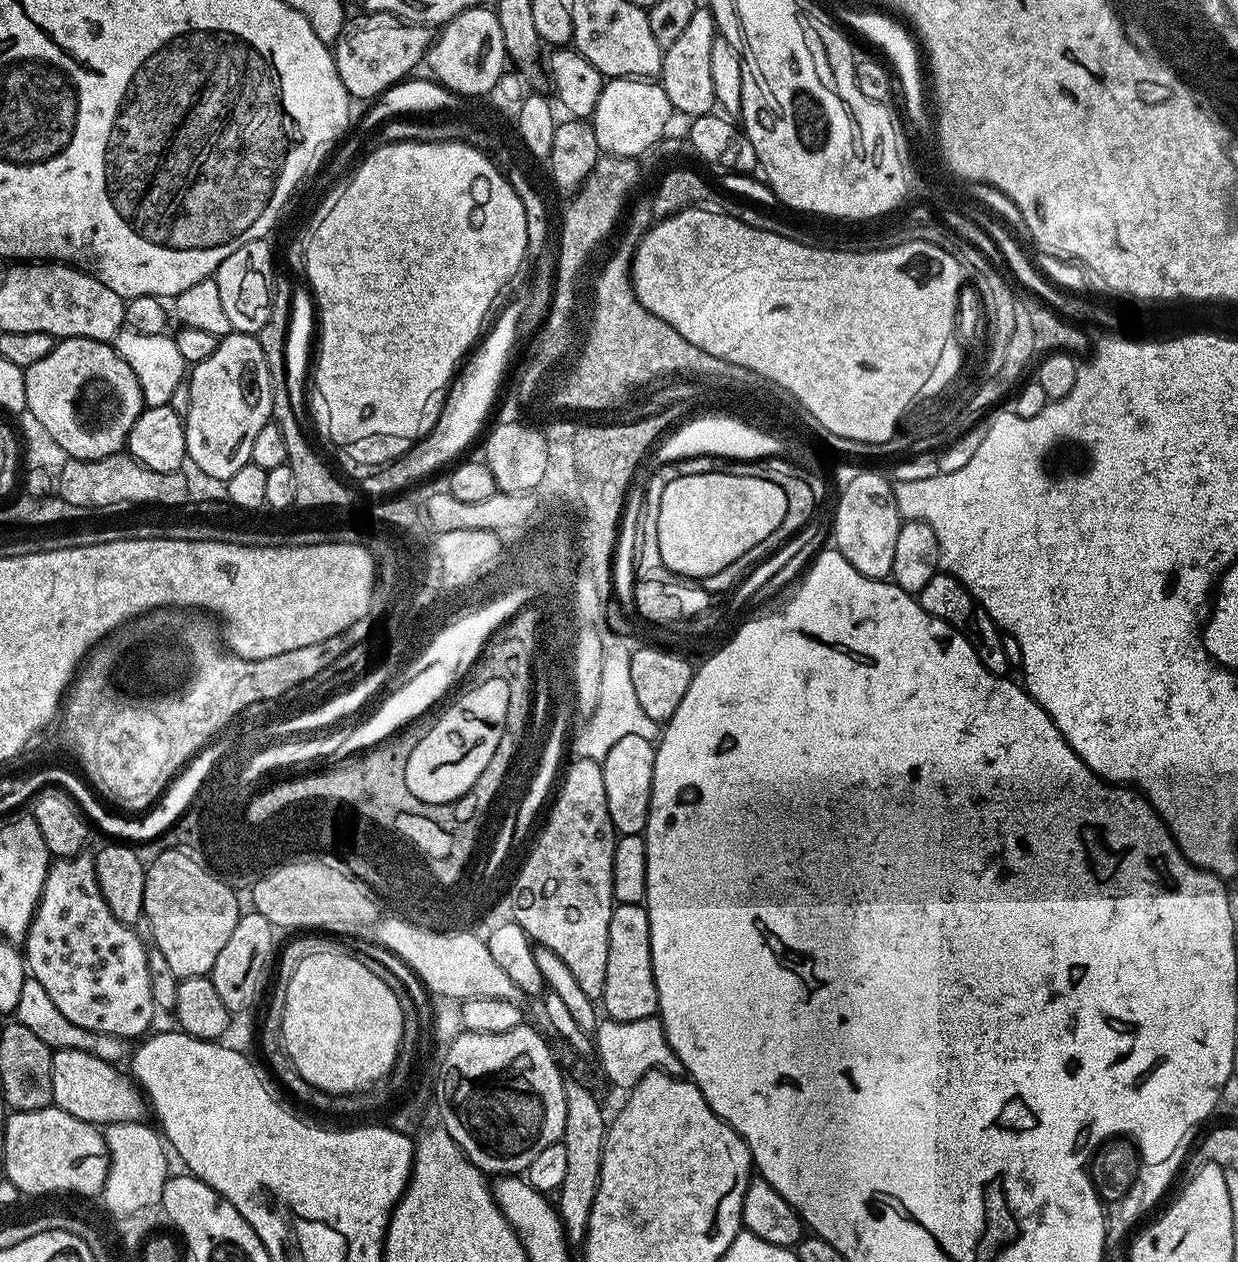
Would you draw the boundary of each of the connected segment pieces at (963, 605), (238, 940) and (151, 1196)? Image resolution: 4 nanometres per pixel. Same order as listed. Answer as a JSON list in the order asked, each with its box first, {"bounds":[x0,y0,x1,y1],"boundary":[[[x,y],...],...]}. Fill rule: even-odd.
[{"bounds":[918,570,1010,676],"boundary":[[[943,570],[937,572],[934,578],[930,578],[930,582],[926,582],[926,586],[922,586],[918,599],[922,610],[926,610],[926,614],[930,614],[934,618],[942,618],[951,628],[956,628],[967,638],[970,646],[974,646],[982,666],[986,666],[986,670],[990,670],[996,676],[1009,675],[1010,665],[1006,658],[1006,650],[1002,650],[1000,629],[996,627],[990,614],[986,614],[983,606],[968,593],[966,586],[962,586],[962,582],[958,582],[958,578],[949,576]]]},{"bounds":[210,910,278,1014],"boundary":[[[255,910],[245,911],[241,915],[238,926],[234,926],[234,934],[230,934],[230,939],[226,942],[226,946],[222,946],[218,958],[214,958],[210,978],[214,982],[214,990],[218,990],[229,1012],[239,1014],[247,1008],[254,1007],[259,1002],[264,987],[266,987],[265,992],[269,987],[268,975],[271,972],[273,975],[274,961],[278,956],[275,934],[277,935],[270,918]]]},{"bounds":[102,1122,170,1218],"boundary":[[[122,1122],[109,1124],[103,1129],[104,1140],[108,1144],[109,1161],[108,1177],[104,1183],[102,1199],[116,1218],[132,1215],[139,1208],[159,1205],[162,1201],[164,1183],[170,1179],[169,1153],[166,1151],[165,1141],[161,1133],[151,1123],[149,1124],[148,1122]]]}]

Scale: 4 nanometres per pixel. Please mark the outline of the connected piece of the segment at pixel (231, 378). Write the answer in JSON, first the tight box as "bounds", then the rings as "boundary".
{"bounds":[184,330,273,480],"boundary":[[[235,330],[228,333],[217,343],[214,354],[210,354],[210,358],[206,358],[202,362],[198,362],[191,369],[190,375],[186,380],[190,388],[190,412],[184,417],[184,433],[186,434],[186,450],[188,456],[198,464],[199,469],[203,473],[210,474],[213,478],[220,480],[229,480],[230,477],[242,470],[242,466],[250,463],[252,455],[250,449],[254,447],[254,437],[257,436],[258,430],[262,430],[262,426],[266,426],[273,419],[272,415],[272,387],[270,386],[270,370],[266,370],[266,358],[262,355],[262,346],[259,339],[255,335],[246,332],[237,332]]]}

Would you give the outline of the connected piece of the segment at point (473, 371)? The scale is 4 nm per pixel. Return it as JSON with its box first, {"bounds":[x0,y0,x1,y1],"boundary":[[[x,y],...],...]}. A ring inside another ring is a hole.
{"bounds":[362,304,525,498],"boundary":[[[512,304],[500,312],[496,321],[491,321],[490,327],[483,333],[482,339],[475,345],[474,351],[463,361],[458,375],[446,389],[443,397],[444,405],[428,430],[428,436],[413,446],[409,456],[395,466],[390,466],[376,476],[362,480],[362,486],[374,498],[388,498],[400,494],[403,488],[411,486],[415,480],[428,476],[439,470],[443,464],[451,465],[459,452],[464,452],[472,444],[472,439],[484,428],[488,420],[488,411],[500,392],[500,383],[504,380],[504,371],[508,368],[508,359],[512,356],[512,347],[516,344],[516,331],[520,328],[520,316],[525,315],[525,307]],[[453,459],[453,460],[452,460]],[[452,460],[452,461],[451,461]],[[392,492],[392,493],[391,493]]]}

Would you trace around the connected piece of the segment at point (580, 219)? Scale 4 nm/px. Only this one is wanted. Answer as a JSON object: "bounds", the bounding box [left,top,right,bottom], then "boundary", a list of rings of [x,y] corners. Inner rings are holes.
{"bounds":[558,155,640,280],"boundary":[[[601,155],[575,195],[567,201],[558,252],[564,256],[564,276],[568,276],[568,280],[578,280],[596,244],[602,243],[615,230],[624,212],[624,203],[640,180],[640,163],[639,159],[630,156]]]}

